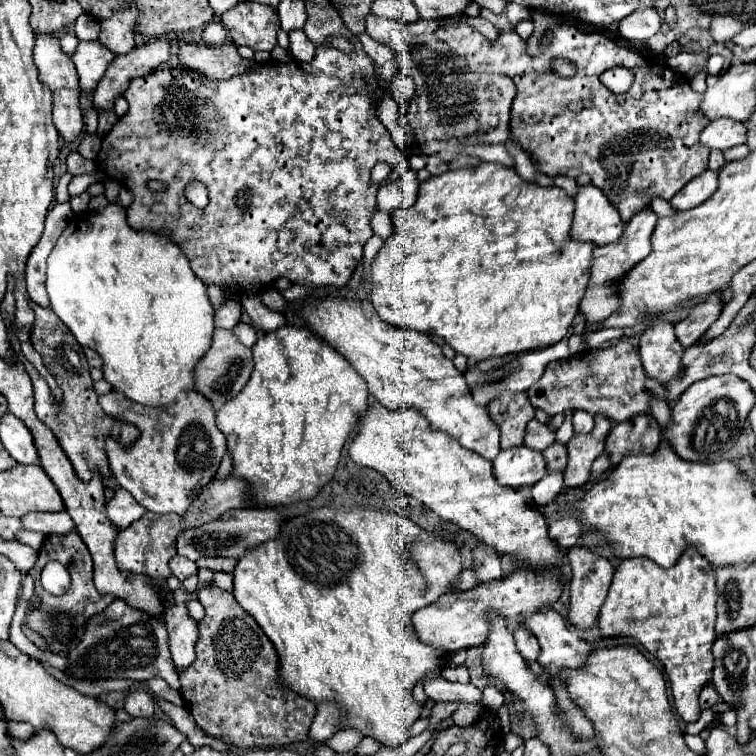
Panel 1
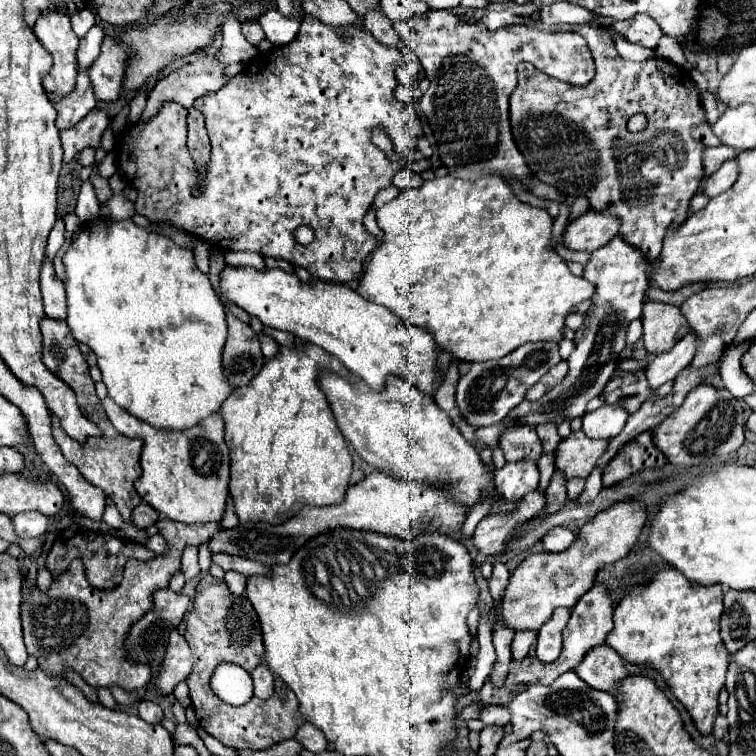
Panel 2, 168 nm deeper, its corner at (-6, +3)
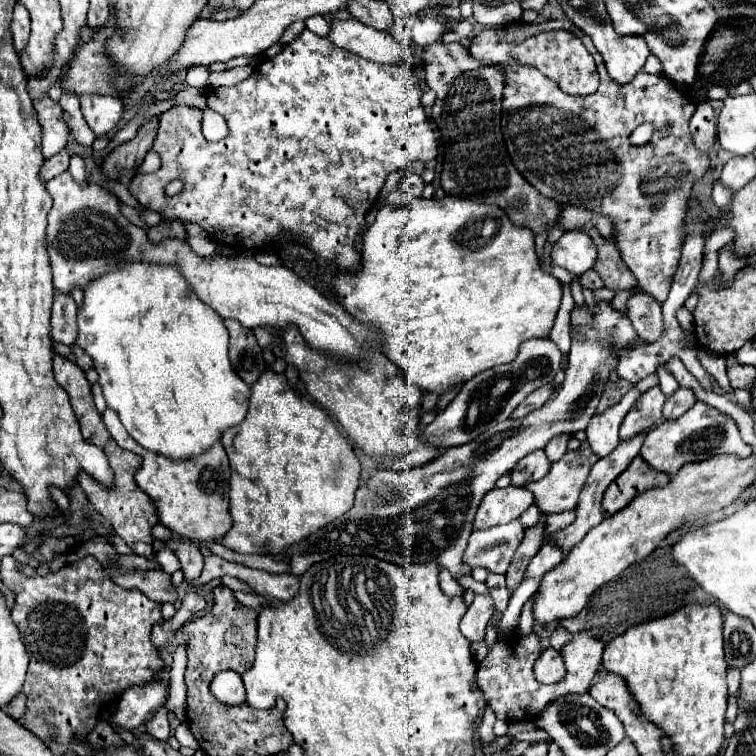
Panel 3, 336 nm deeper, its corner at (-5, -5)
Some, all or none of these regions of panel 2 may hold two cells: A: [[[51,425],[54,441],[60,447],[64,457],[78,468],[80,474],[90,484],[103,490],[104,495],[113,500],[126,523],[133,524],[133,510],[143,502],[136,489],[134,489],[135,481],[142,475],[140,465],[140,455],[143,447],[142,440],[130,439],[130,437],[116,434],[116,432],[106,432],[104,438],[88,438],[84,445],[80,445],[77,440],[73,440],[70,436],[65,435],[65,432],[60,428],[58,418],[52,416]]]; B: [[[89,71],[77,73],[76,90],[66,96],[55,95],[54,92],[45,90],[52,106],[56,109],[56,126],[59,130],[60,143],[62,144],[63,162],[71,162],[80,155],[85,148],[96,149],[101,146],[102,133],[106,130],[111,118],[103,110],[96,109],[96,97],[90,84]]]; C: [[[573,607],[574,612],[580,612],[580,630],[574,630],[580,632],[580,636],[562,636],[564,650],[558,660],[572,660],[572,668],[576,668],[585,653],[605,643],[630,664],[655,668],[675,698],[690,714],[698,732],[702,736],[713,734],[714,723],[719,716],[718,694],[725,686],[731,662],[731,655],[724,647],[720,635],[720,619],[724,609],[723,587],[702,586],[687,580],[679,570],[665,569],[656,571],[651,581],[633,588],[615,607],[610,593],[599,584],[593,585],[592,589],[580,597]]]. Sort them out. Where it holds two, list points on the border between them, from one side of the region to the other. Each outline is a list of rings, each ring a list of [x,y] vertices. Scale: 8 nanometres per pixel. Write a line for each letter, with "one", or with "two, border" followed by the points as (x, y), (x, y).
A: one
B: two, border (95, 108), (90, 110), (71, 127), (59, 131)
C: two, border (613, 607), (612, 627), (606, 634), (605, 642)

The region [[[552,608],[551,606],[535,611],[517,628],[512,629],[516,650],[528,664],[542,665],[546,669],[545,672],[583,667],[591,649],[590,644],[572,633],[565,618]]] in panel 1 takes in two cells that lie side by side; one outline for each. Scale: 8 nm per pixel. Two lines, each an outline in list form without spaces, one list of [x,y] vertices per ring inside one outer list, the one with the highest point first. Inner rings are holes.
[[[552,608],[535,611],[520,624],[534,634],[540,645],[536,665],[542,665],[545,672],[583,667],[591,649],[590,644],[572,633],[565,618]]]
[[[521,625],[512,630],[518,653],[522,655],[522,658],[525,659],[528,664],[536,665],[538,657],[540,656],[540,645],[536,638],[534,638],[534,634],[524,629]]]

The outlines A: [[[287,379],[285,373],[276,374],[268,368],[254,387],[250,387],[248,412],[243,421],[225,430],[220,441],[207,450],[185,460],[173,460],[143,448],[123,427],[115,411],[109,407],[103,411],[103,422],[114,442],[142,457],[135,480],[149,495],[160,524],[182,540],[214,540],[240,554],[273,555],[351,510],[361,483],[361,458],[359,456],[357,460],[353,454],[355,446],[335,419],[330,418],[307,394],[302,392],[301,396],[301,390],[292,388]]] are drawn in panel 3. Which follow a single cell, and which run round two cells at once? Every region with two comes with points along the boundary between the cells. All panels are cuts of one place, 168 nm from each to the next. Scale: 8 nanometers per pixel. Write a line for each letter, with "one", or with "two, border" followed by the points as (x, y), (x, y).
A: two, border (220, 441), (229, 465), (228, 511), (232, 519), (232, 525), (219, 540)

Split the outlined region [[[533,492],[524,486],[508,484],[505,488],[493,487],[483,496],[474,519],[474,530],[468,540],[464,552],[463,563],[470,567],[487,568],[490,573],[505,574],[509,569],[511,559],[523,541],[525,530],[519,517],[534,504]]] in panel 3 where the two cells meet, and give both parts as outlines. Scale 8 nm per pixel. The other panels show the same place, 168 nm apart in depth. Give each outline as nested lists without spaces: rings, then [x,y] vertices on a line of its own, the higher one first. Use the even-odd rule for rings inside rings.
[[[508,484],[505,488],[493,487],[479,503],[474,529],[507,524],[514,518],[519,518],[534,502],[533,492],[525,488],[525,485]]]
[[[514,518],[507,524],[474,529],[464,552],[463,563],[470,567],[487,568],[490,573],[507,573],[511,559],[525,535],[521,524],[519,518]]]

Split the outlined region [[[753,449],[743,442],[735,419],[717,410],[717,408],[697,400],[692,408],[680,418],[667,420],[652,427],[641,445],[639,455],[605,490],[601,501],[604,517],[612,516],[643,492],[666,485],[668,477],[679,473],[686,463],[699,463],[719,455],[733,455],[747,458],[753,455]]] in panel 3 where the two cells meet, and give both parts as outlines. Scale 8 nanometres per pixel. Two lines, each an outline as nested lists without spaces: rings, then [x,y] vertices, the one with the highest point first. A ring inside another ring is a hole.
[[[701,400],[680,418],[664,419],[652,427],[639,451],[647,464],[666,473],[667,477],[675,476],[686,463],[699,463],[719,455],[747,458],[753,454],[751,446],[743,442],[735,419]]]
[[[641,455],[635,456],[624,472],[605,490],[601,501],[604,517],[612,516],[643,492],[666,485],[666,473],[655,470]]]

